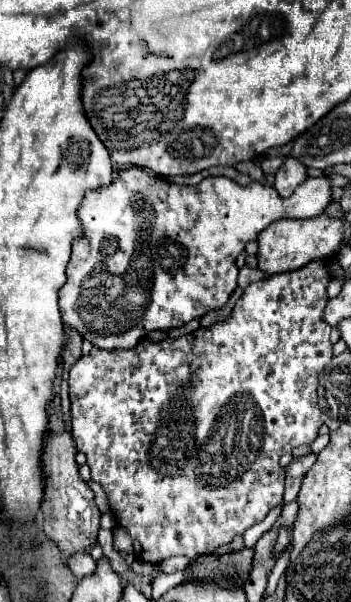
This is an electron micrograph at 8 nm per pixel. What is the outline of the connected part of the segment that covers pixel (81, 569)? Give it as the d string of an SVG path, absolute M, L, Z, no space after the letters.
M75 553L75 557L67 557L65 563L77 579L83 579L85 575L91 575L95 571L95 561L89 553Z

